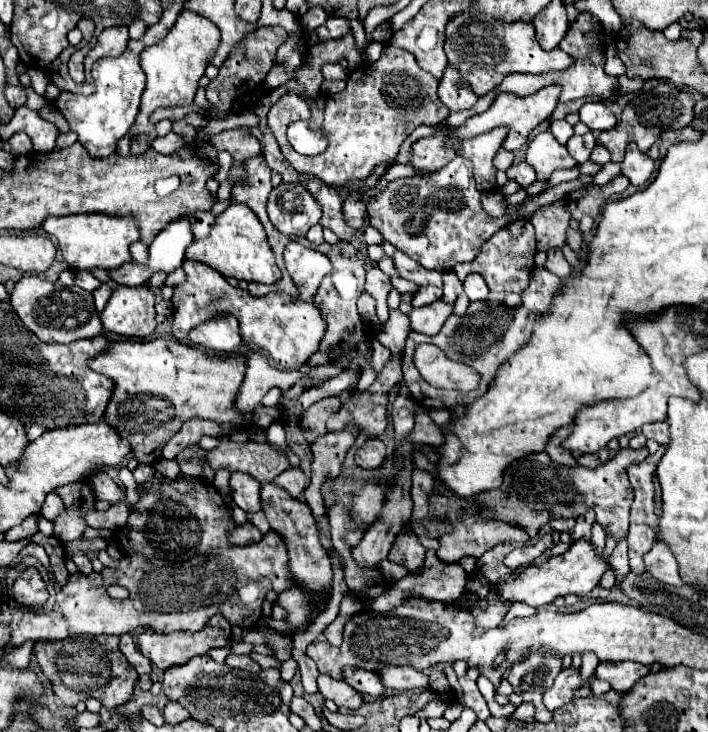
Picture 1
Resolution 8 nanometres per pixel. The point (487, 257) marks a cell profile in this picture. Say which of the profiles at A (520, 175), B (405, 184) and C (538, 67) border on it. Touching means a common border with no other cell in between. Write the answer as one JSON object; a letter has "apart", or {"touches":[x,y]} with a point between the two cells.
{"A":"apart","B":{"touches":[480,247]},"C":"apart"}

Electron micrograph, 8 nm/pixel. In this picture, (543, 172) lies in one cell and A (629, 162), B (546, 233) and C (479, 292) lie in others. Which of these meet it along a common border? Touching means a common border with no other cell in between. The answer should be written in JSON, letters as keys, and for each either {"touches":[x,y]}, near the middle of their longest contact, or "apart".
{"A":"apart","B":"apart","C":"apart"}

